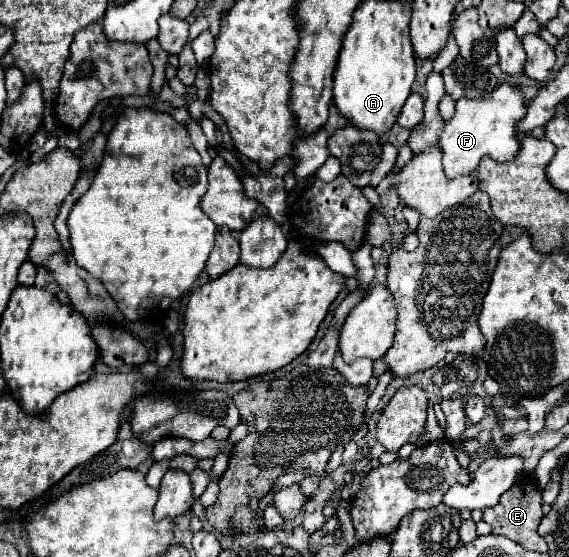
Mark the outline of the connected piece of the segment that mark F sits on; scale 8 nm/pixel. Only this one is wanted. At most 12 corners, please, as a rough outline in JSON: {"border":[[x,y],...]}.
{"border":[[518,85],[458,99],[438,145],[448,177],[484,155],[512,161],[526,115]]}

